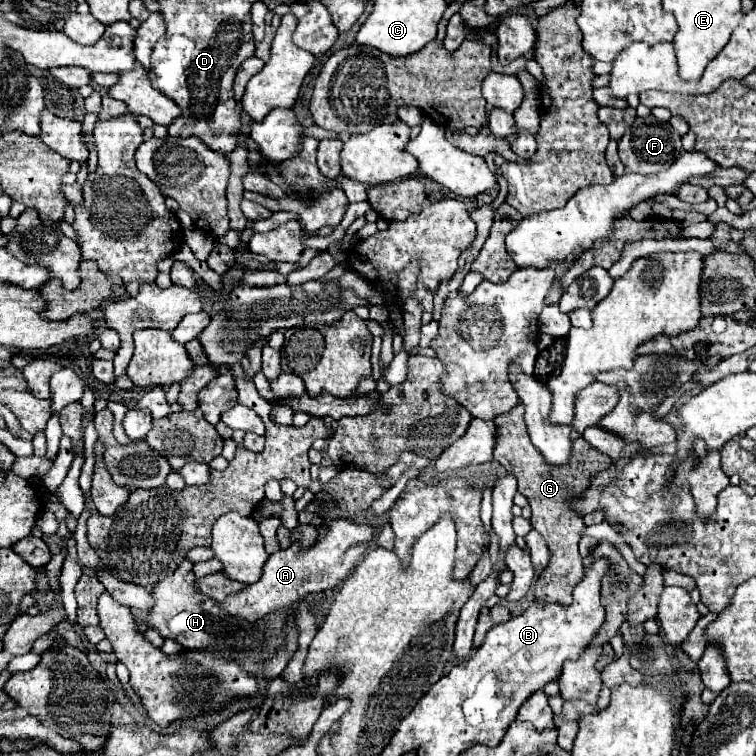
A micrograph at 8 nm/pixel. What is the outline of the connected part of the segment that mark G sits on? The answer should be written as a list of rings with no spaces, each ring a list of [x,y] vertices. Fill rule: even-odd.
[[[513,407],[511,413],[505,413],[503,417],[495,419],[497,425],[497,447],[495,447],[495,461],[499,461],[509,473],[513,473],[519,481],[519,493],[527,497],[529,507],[533,511],[531,515],[531,525],[537,529],[547,547],[549,547],[549,563],[543,569],[537,587],[535,587],[535,601],[539,605],[549,605],[549,603],[559,603],[563,607],[571,605],[573,601],[573,587],[583,579],[583,559],[577,551],[577,543],[581,539],[581,533],[585,531],[583,519],[571,511],[571,499],[581,495],[591,481],[591,475],[607,469],[611,465],[611,459],[591,445],[583,445],[583,439],[579,437],[573,443],[573,453],[571,461],[563,467],[553,467],[549,465],[543,455],[533,447],[529,433],[525,429],[523,421],[523,409]]]

